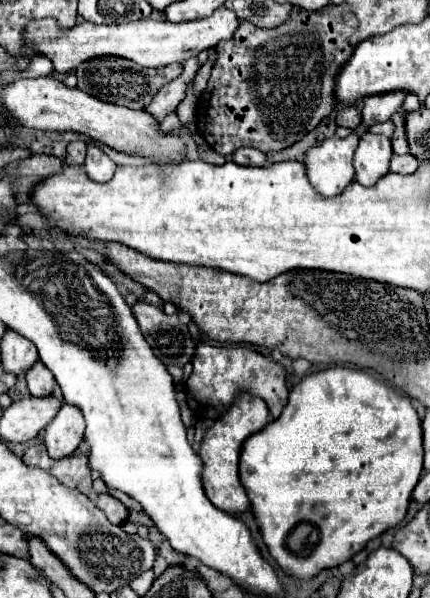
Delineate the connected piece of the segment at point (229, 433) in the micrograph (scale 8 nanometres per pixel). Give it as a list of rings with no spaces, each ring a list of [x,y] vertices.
[[[243,391],[239,397],[233,399],[229,411],[223,417],[219,417],[215,421],[215,425],[205,433],[205,437],[199,445],[199,451],[197,451],[203,461],[201,483],[203,483],[205,495],[217,509],[227,511],[227,513],[243,513],[249,509],[249,499],[239,481],[239,471],[237,471],[239,453],[241,453],[243,441],[267,425],[267,417],[269,417],[269,409],[267,409],[265,401],[257,395]]]

